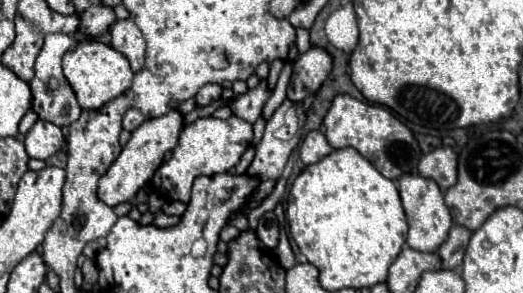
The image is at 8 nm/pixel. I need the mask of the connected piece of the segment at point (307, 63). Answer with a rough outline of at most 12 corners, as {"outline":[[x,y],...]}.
{"outline":[[319,47],[299,55],[287,87],[289,101],[317,93],[331,71]]}

